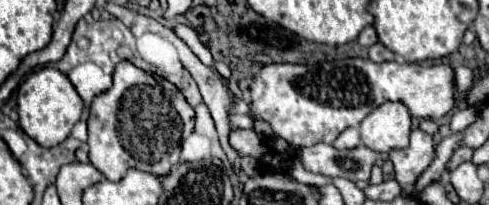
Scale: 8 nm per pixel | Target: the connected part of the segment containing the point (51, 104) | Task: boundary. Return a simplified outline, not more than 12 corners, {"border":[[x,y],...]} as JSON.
{"border":[[52,67],[18,89],[18,125],[42,147],[60,145],[84,101]]}

